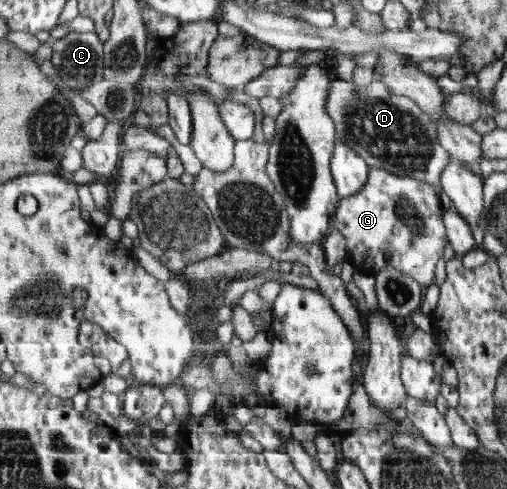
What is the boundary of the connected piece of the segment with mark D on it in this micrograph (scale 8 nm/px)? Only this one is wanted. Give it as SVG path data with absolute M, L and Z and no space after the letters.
M337 78L331 82L331 89L327 95L327 112L336 124L339 140L343 140L349 148L357 150L370 168L381 168L399 177L422 181L433 186L434 190L440 188L440 177L443 168L449 162L449 155L438 142L438 130L434 126L433 119L428 118L427 112L412 98L393 93L387 82L381 80L374 79L369 85L359 86L352 80L345 81Z

